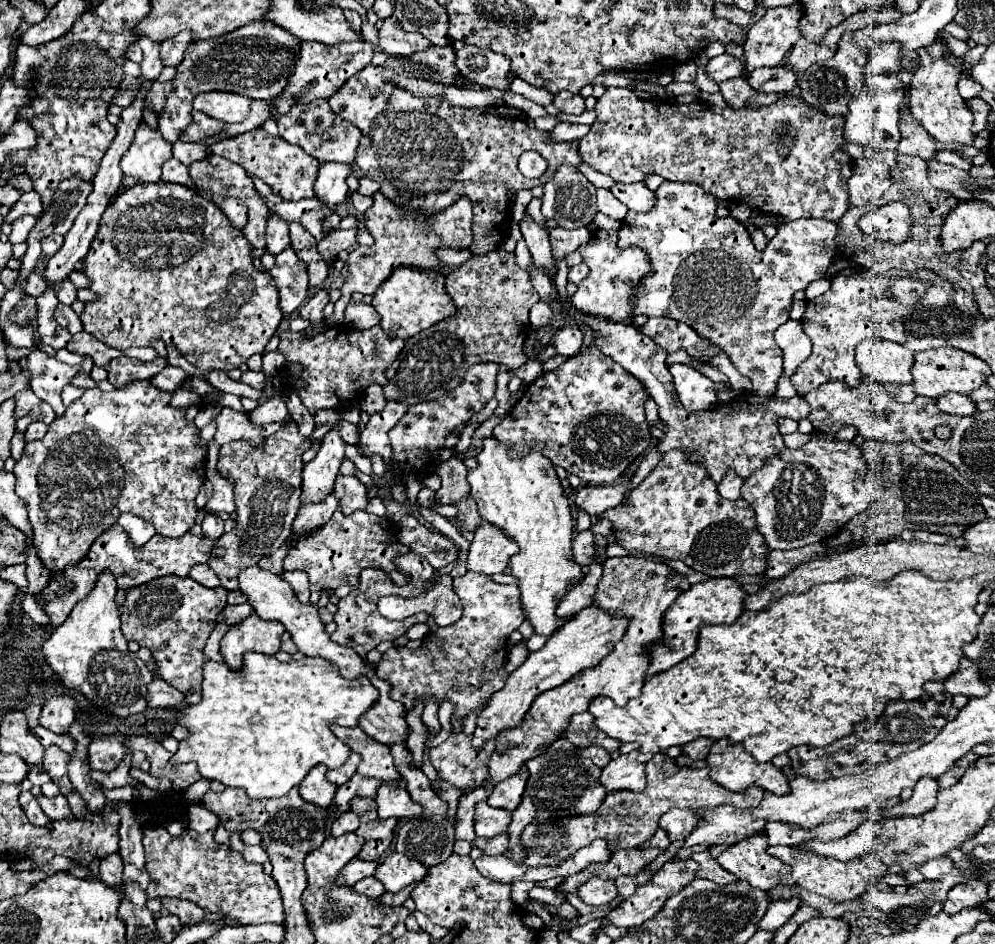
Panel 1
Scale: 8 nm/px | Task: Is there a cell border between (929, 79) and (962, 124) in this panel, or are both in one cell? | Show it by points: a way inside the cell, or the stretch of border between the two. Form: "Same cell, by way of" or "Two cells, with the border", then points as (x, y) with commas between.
Same cell, by way of (951, 127)

